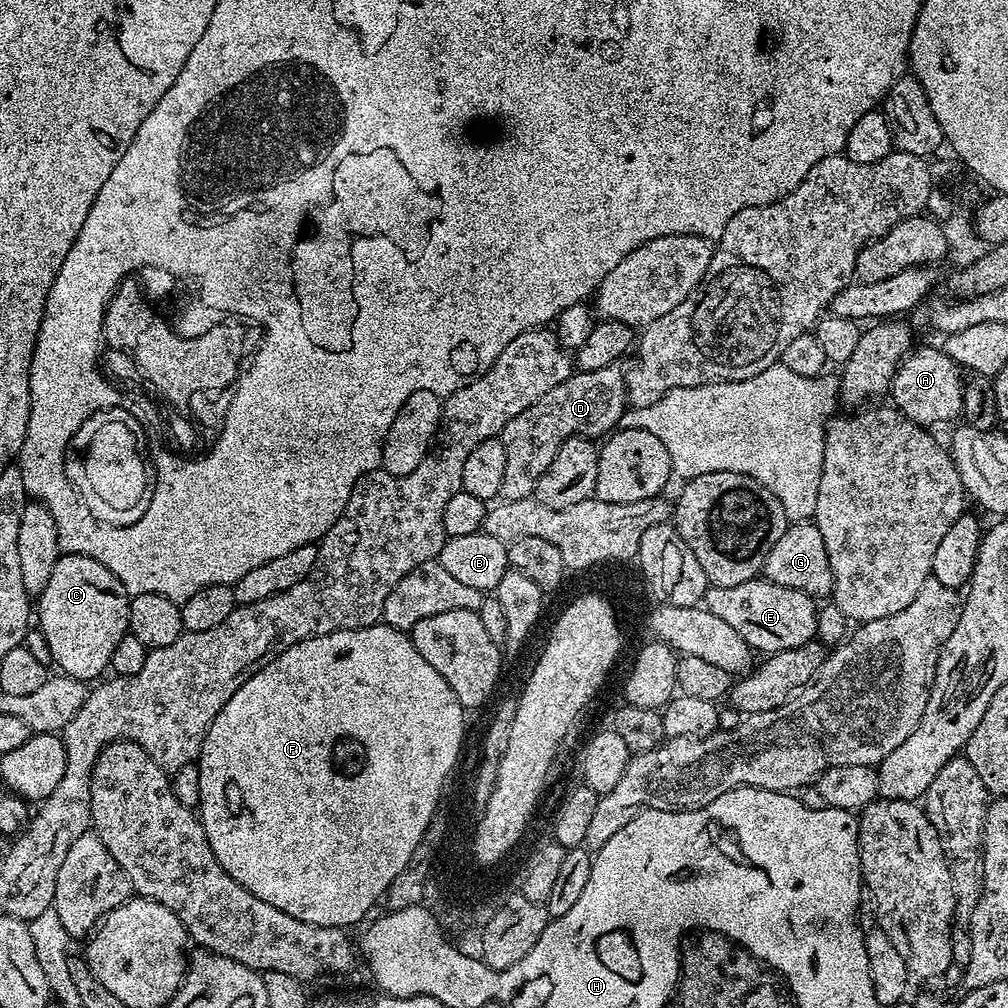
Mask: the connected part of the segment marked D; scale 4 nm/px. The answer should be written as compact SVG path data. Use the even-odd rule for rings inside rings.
M619 363L602 366L602 370L573 371L566 382L546 390L534 406L526 406L518 418L510 418L500 431L499 439L506 450L506 474L502 474L500 496L505 500L517 500L532 496L538 486L538 478L546 474L546 466L554 462L558 446L571 436L603 437L619 425L628 404L628 391L624 385L625 369Z

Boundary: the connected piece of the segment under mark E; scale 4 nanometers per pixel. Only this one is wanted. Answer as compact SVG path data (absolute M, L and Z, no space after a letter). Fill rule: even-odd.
M757 578L750 582L742 582L742 586L718 586L709 587L702 601L703 607L710 610L717 618L722 618L733 630L738 630L742 638L757 653L771 654L782 650L794 650L803 644L811 644L816 640L816 614L818 604L811 596L807 596L802 590L794 590L786 586L778 586L774 582L763 578Z

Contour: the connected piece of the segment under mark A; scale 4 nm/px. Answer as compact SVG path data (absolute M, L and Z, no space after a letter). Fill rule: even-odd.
M943 347L920 348L912 351L900 361L900 369L890 382L891 403L906 420L913 420L921 426L944 424L947 420L961 419L965 377L960 365L945 354Z

